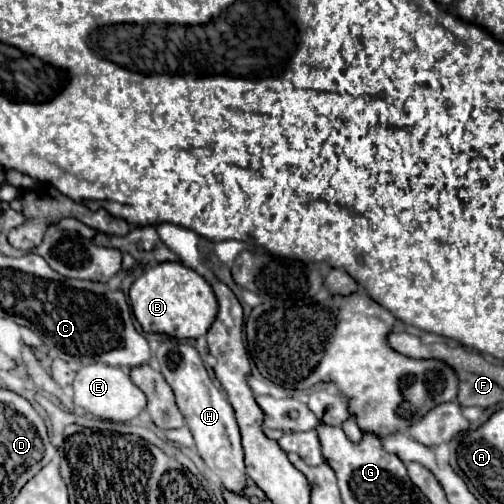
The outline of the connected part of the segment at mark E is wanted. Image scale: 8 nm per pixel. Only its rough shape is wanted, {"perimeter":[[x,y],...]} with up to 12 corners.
{"perimeter":[[88,364],[74,404],[102,420],[130,422],[146,396],[122,368]]}

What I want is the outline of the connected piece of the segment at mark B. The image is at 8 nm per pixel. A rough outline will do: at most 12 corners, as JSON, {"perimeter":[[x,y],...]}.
{"perimeter":[[180,262],[130,286],[144,332],[204,336],[218,312],[210,284]]}

